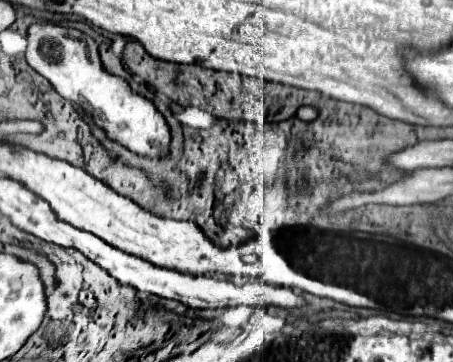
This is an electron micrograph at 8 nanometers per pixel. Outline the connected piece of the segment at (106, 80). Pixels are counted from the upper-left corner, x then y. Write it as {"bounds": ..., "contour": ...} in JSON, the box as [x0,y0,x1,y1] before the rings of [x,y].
{"bounds":[26,24,172,156],"contour":[[[32,24],[28,28],[26,62],[38,74],[42,74],[62,98],[78,104],[110,140],[118,142],[130,152],[136,152],[138,156],[168,156],[172,132],[164,116],[146,96],[136,94],[124,78],[104,68],[98,54],[98,44],[90,36],[56,24]]]}

